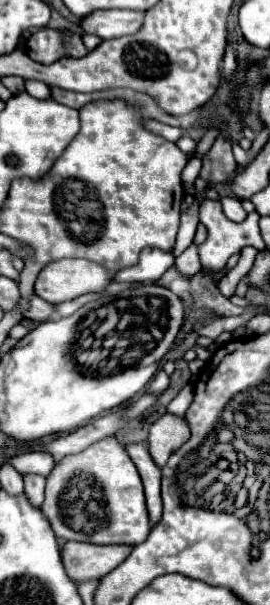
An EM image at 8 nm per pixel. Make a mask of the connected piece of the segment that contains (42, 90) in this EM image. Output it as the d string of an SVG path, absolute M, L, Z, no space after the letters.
M25 81L25 91L37 99L51 99L51 89L41 81Z

